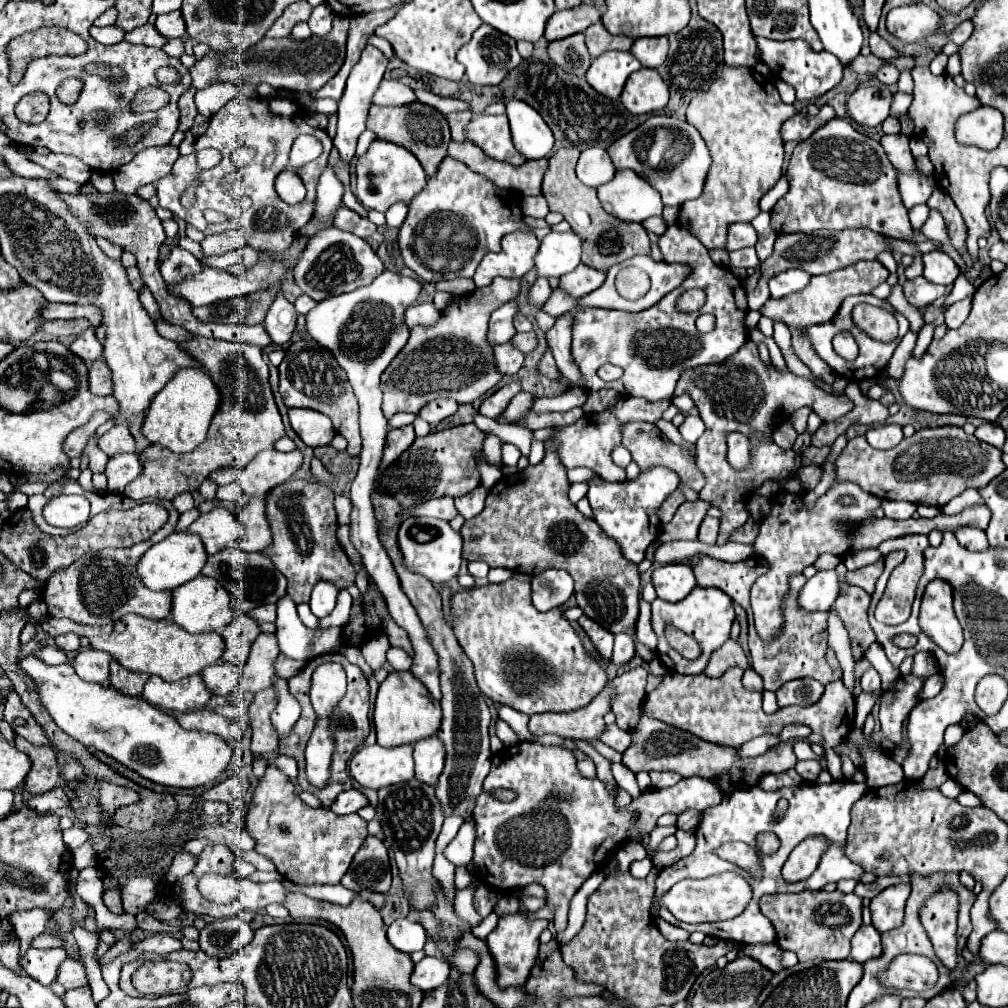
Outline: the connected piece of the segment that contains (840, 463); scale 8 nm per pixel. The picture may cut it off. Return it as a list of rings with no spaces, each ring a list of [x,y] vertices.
[[[958,426],[918,430],[890,450],[876,450],[864,436],[856,436],[848,440],[846,448],[834,460],[836,480],[854,482],[864,492],[882,500],[908,500],[938,508],[968,488],[982,490],[992,478],[1002,474],[1004,468],[1002,450],[980,442],[974,434],[970,436]]]

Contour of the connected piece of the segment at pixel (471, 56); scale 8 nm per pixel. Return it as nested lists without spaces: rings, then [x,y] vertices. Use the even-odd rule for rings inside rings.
[[[482,24],[474,32],[470,42],[458,50],[456,58],[466,66],[466,76],[474,84],[500,84],[510,68],[522,62],[516,40],[488,24]]]

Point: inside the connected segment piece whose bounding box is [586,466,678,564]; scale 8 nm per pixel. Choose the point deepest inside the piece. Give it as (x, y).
(628, 508)

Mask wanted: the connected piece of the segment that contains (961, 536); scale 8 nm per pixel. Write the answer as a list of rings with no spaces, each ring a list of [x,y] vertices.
[[[960,528],[960,530],[956,530],[956,538],[964,548],[968,548],[972,552],[986,550],[990,546],[984,530],[978,530],[978,528]]]

